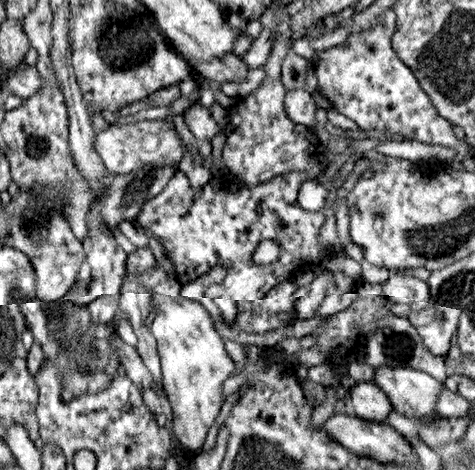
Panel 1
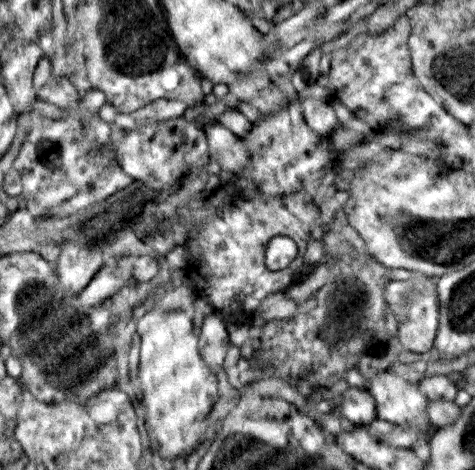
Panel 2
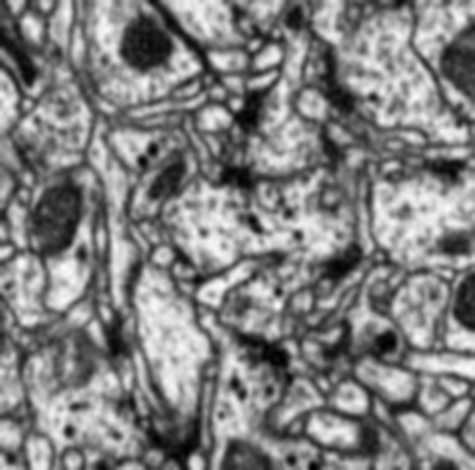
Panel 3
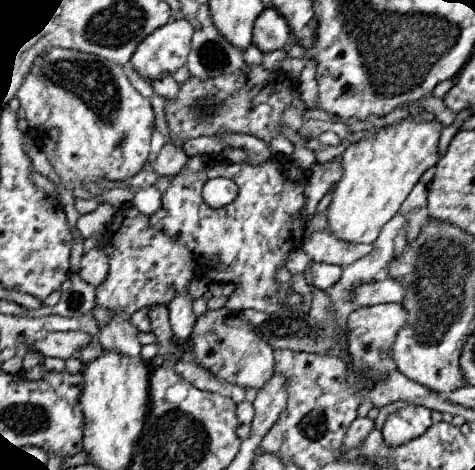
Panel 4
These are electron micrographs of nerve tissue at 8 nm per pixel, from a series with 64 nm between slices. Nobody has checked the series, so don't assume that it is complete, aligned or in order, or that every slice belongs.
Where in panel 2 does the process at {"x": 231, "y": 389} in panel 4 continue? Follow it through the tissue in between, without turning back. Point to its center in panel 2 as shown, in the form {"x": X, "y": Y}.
{"x": 160, "y": 110}

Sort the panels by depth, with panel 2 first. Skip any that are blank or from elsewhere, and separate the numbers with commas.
2, 4, 1, 3

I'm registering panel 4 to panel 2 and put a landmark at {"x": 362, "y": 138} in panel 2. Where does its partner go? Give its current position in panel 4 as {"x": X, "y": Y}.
{"x": 81, "y": 218}

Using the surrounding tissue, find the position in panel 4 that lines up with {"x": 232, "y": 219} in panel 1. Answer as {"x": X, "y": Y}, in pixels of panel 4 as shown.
{"x": 220, "y": 238}

